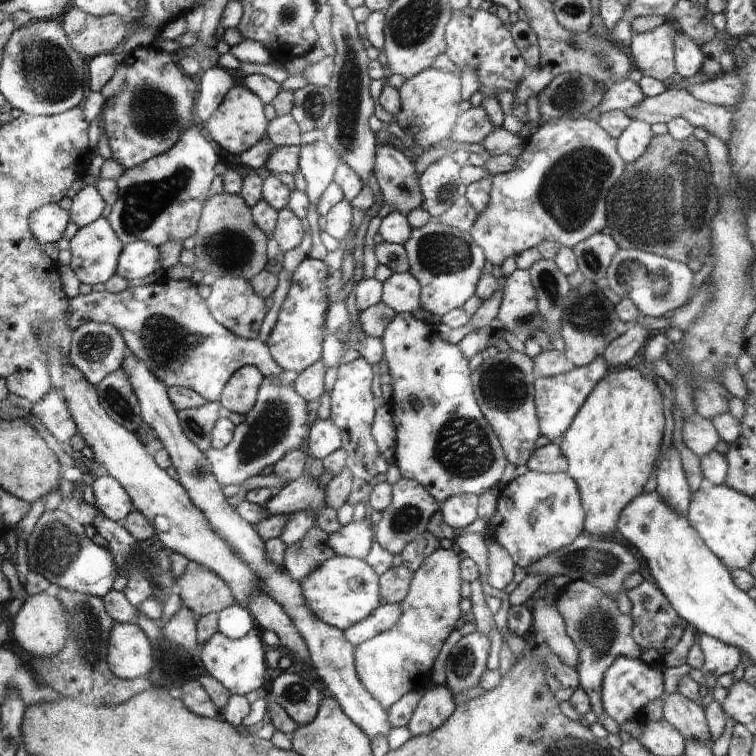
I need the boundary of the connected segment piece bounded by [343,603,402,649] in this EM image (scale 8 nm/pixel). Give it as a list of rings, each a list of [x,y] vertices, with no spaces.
[[[400,603],[379,605],[364,621],[352,625],[343,631],[348,642],[354,649],[362,642],[370,640],[373,636],[390,630],[398,622],[402,614]]]

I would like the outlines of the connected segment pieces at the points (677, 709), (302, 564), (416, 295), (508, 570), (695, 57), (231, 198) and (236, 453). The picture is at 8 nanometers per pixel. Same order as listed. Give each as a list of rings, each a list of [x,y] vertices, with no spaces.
[[[680,692],[664,694],[663,718],[676,727],[687,740],[710,740],[706,711],[699,703],[688,700]]]
[[[314,524],[314,528],[300,542],[286,548],[283,567],[294,580],[302,582],[324,560],[335,555],[334,550],[328,546],[328,536],[320,526]]]
[[[410,271],[392,273],[383,282],[381,300],[396,313],[412,313],[421,308],[422,287]]]
[[[486,540],[488,549],[488,562],[490,565],[490,574],[488,574],[488,589],[498,593],[502,588],[506,588],[514,578],[515,562],[511,554],[504,550],[503,546],[498,543],[491,544]]]
[[[680,31],[675,37],[676,72],[682,78],[698,77],[704,63],[703,49],[696,46],[696,41]]]
[[[218,193],[207,200],[203,221],[196,234],[196,254],[200,256],[198,268],[211,272],[218,278],[245,278],[251,281],[266,266],[266,242],[268,236],[255,222],[254,212],[242,195]]]
[[[264,380],[258,392],[258,400],[245,420],[234,427],[233,437],[226,448],[220,450],[210,448],[206,453],[212,462],[212,474],[221,488],[242,484],[246,478],[259,475],[266,466],[275,465],[284,454],[292,450],[300,450],[302,440],[309,436],[310,425],[304,426],[308,420],[306,410],[307,399],[302,398],[292,385],[282,384],[278,380]]]

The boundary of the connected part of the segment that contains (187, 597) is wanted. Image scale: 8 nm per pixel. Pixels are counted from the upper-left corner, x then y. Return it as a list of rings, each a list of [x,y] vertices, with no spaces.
[[[190,561],[178,584],[183,603],[200,618],[236,604],[235,595],[224,579],[199,562]]]

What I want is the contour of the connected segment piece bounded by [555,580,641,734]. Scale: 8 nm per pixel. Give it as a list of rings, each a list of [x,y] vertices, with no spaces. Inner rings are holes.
[[[586,580],[570,581],[559,588],[555,608],[562,615],[566,634],[580,654],[580,660],[576,666],[579,674],[579,686],[587,692],[591,710],[598,718],[597,722],[602,724],[610,734],[618,734],[620,732],[619,724],[616,724],[604,712],[601,690],[604,672],[616,658],[640,659],[641,648],[634,642],[631,635],[634,624],[631,613],[620,612],[616,600],[610,594],[604,594],[600,588],[588,584]]]

